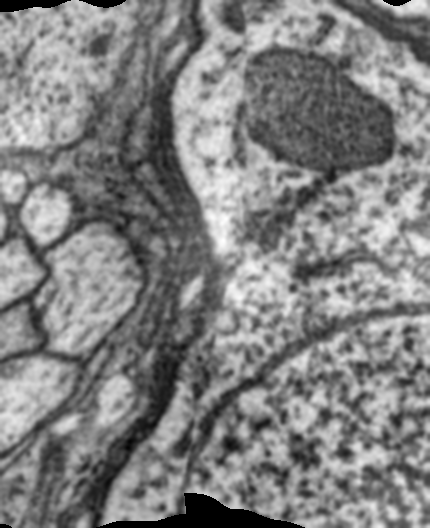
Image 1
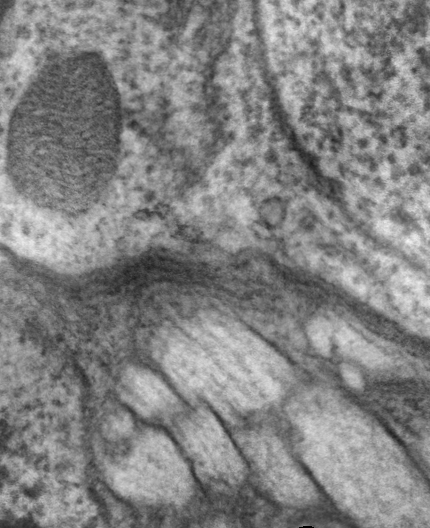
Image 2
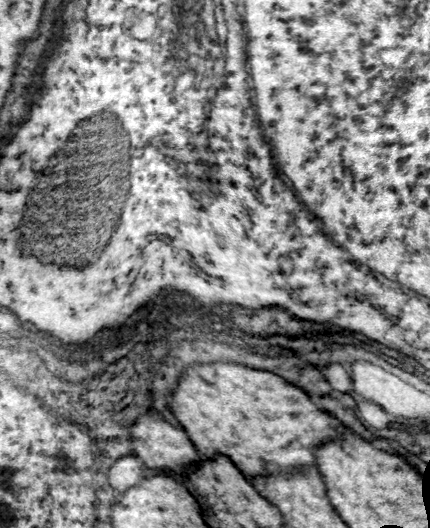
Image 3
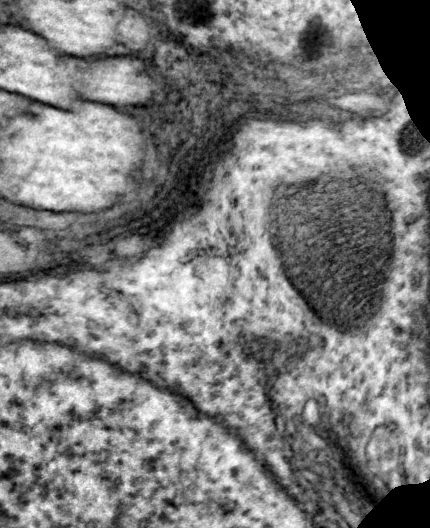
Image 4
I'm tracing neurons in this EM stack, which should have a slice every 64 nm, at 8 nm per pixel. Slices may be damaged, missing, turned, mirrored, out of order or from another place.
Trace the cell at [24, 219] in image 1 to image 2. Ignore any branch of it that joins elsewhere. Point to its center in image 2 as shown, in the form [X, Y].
[148, 394]

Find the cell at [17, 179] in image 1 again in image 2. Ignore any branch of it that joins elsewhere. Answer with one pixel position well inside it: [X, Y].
[120, 424]

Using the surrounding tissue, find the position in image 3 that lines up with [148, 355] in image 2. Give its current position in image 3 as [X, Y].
[156, 399]

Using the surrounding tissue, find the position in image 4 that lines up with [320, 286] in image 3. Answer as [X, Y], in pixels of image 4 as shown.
[90, 313]

